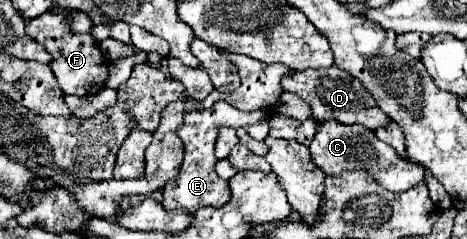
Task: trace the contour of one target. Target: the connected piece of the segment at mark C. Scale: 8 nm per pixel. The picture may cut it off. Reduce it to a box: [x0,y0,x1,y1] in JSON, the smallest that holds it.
[309,121,423,193]

